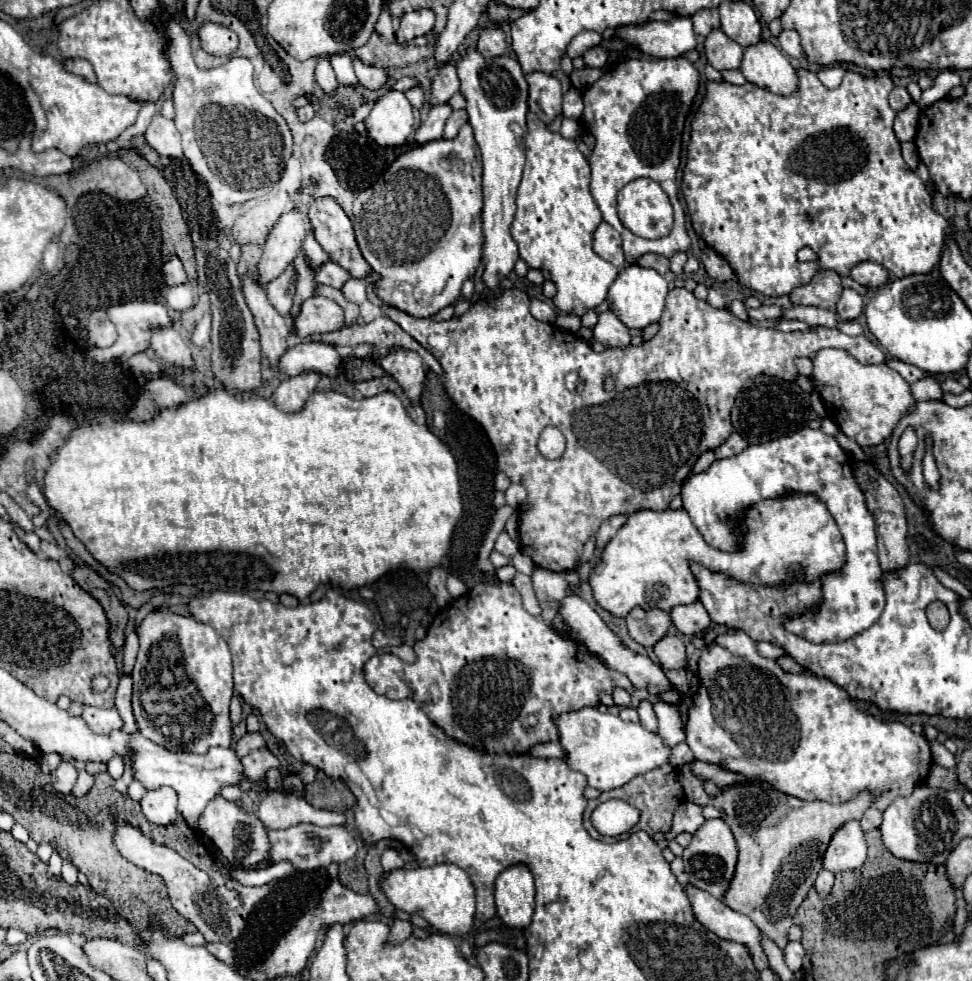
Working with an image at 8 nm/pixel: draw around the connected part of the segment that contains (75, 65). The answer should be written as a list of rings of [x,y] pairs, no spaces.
[[[70,58],[70,60],[66,60],[66,62],[64,62],[64,68],[66,68],[66,72],[70,72],[70,74],[82,76],[86,82],[94,82],[94,80],[96,80],[96,76],[94,76],[94,72],[92,72],[92,66],[90,66],[86,60],[82,60],[82,58]]]

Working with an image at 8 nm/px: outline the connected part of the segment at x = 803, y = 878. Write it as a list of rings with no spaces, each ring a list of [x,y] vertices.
[[[688,764],[680,768],[678,780],[684,788],[686,800],[696,802],[698,806],[712,804],[720,810],[720,818],[730,826],[738,842],[736,876],[722,902],[732,910],[750,916],[758,930],[780,948],[788,944],[792,916],[808,890],[814,886],[816,874],[822,868],[824,852],[834,832],[850,820],[860,820],[876,800],[870,790],[862,790],[854,800],[844,804],[804,802],[778,792],[766,780],[736,782],[722,788],[716,796],[710,796],[704,792],[700,778]]]

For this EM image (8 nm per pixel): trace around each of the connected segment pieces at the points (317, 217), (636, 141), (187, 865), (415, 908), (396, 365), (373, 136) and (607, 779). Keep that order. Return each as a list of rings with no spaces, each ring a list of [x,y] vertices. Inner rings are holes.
[[[334,198],[314,200],[308,206],[308,216],[316,242],[324,248],[332,262],[340,264],[354,278],[364,278],[370,274],[368,262],[360,256],[358,244],[354,240],[352,222]]]
[[[644,56],[618,64],[612,72],[602,74],[584,92],[584,114],[580,124],[596,138],[596,146],[590,156],[590,192],[602,212],[602,218],[622,234],[626,262],[634,262],[648,252],[672,258],[676,252],[690,248],[686,216],[678,202],[676,172],[680,166],[682,132],[690,116],[698,86],[700,74],[684,56],[670,60]],[[636,178],[650,178],[658,182],[670,196],[674,206],[674,228],[670,232],[670,242],[644,242],[620,224],[616,214],[616,196],[628,182]]]
[[[114,820],[114,846],[128,862],[164,878],[172,906],[186,920],[190,920],[198,928],[198,932],[204,934],[206,942],[236,940],[240,936],[242,928],[246,926],[246,918],[252,912],[254,904],[258,900],[262,900],[270,892],[270,888],[276,884],[276,880],[272,880],[266,886],[246,888],[234,880],[228,880],[222,886],[214,886],[206,872],[198,870],[192,862],[182,858],[176,850],[172,850],[164,844],[156,844],[152,838],[144,836],[138,826],[132,826],[130,822],[124,822],[124,820]]]
[[[436,864],[416,870],[394,870],[382,882],[382,890],[398,910],[422,916],[432,928],[442,934],[464,936],[474,924],[476,890],[470,876],[454,864]]]
[[[396,348],[390,354],[380,358],[380,366],[400,384],[410,404],[416,404],[420,400],[426,372],[422,366],[422,358],[416,352]]]
[[[388,90],[384,96],[380,96],[370,116],[364,120],[368,138],[382,148],[406,144],[412,132],[412,122],[412,106],[406,100],[404,92],[396,90]]]
[[[582,708],[578,712],[560,714],[554,720],[560,736],[560,746],[566,752],[570,770],[582,772],[588,786],[596,790],[614,790],[660,764],[668,762],[670,748],[664,746],[658,734],[644,730],[640,724],[624,722],[614,714],[602,714],[596,708]]]

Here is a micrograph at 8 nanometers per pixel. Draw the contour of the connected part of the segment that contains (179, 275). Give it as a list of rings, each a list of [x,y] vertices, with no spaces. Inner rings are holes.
[[[174,256],[174,258],[170,258],[164,266],[162,266],[162,272],[164,272],[164,282],[168,284],[168,286],[176,286],[176,284],[184,284],[188,278],[186,278],[186,274],[184,274],[184,270],[182,270],[182,262]]]

